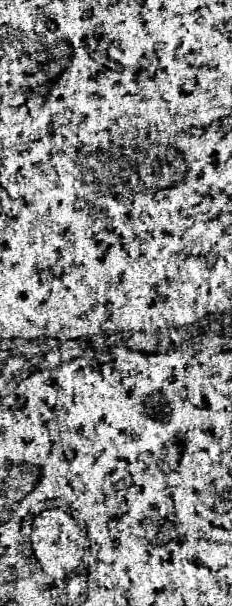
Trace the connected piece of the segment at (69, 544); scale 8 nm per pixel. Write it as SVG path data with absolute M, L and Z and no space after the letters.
M46 509L34 519L34 529L32 529L32 547L34 555L42 567L42 571L50 579L62 579L68 577L76 565L80 563L84 555L84 537L78 521L66 513L64 509Z

